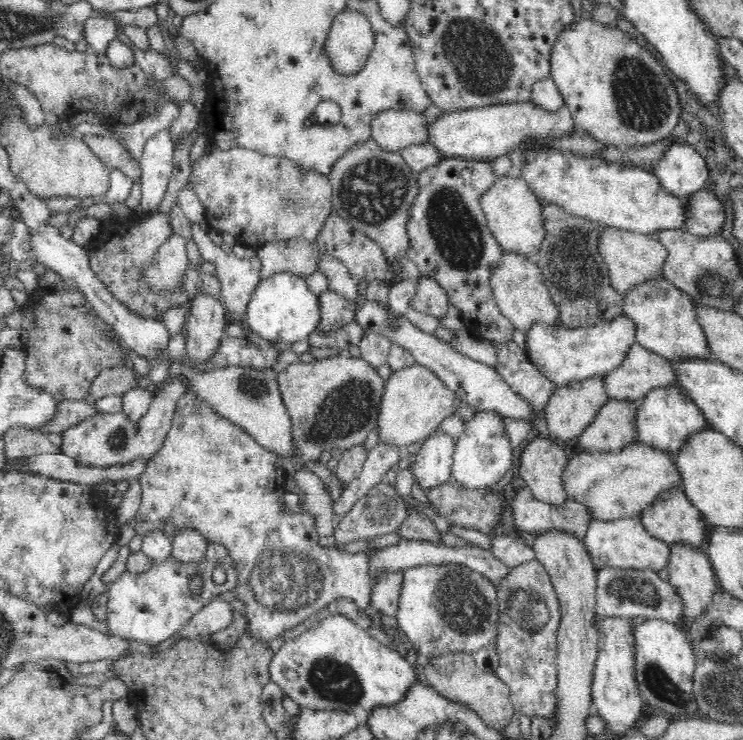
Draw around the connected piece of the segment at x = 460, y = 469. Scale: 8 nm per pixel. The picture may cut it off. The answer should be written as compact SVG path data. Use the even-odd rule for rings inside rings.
M495 410L476 411L464 423L453 455L451 476L462 486L481 488L496 485L512 467L512 442L508 436L505 417Z

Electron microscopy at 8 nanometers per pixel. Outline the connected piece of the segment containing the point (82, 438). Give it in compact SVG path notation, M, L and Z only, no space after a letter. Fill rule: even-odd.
M168 378L163 388L155 393L146 414L138 419L130 419L117 413L96 413L60 434L61 453L82 465L101 469L128 465L134 461L148 462L162 450L172 424L176 400L186 391L187 388L180 379Z

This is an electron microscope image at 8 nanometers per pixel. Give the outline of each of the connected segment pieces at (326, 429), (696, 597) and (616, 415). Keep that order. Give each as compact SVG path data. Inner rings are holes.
M343 352L340 356L316 359L316 362L291 363L277 373L277 381L284 404L295 423L295 445L300 450L296 461L283 461L286 473L296 468L296 462L312 462L326 457L328 451L334 448L346 450L356 444L363 444L368 433L377 427L386 383L378 375L376 368L360 354L352 357Z
M674 543L671 545L671 557L668 564L669 583L680 597L680 619L681 627L689 636L689 626L698 618L711 604L715 594L721 588L717 583L717 576L712 568L710 559L704 550L692 549L690 545Z
M610 399L579 436L579 443L596 455L616 453L636 441L638 404L631 399Z

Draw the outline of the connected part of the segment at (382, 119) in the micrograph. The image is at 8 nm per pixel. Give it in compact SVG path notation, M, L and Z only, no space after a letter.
M408 108L388 109L372 119L372 140L384 150L396 152L407 146L429 142L430 118Z

